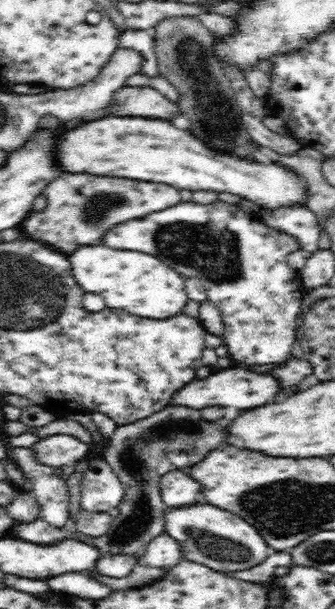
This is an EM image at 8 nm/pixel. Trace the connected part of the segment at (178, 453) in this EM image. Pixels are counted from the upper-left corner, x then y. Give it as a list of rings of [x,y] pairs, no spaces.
[[[170,405],[160,412],[152,414],[152,416],[148,416],[148,418],[117,426],[114,434],[109,436],[108,441],[109,445],[102,458],[112,467],[125,488],[123,501],[118,505],[120,513],[113,518],[107,534],[99,537],[80,538],[80,540],[85,541],[88,546],[95,546],[101,555],[123,554],[124,556],[133,556],[139,561],[144,558],[146,546],[154,538],[164,533],[163,514],[169,506],[163,503],[158,491],[159,478],[176,469],[185,470],[187,466],[200,462],[210,450],[228,444],[228,426],[224,426],[222,422],[208,422],[200,417],[200,412],[197,410]]]

